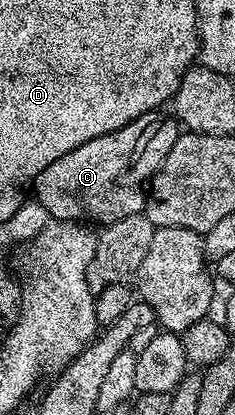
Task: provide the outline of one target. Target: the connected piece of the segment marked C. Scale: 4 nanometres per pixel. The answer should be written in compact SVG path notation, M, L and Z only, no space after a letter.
M162 110L149 112L128 122L128 126L120 126L120 130L92 138L45 168L34 179L32 192L38 195L36 202L44 206L51 221L93 222L105 226L142 212L150 180L158 173L158 167L180 134L177 119L164 113Z

